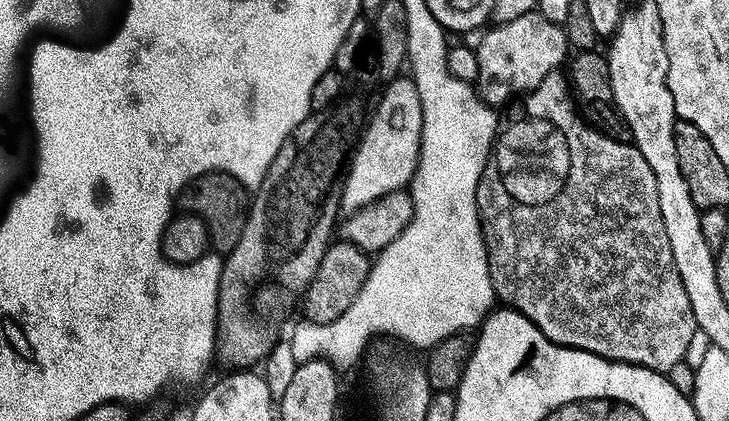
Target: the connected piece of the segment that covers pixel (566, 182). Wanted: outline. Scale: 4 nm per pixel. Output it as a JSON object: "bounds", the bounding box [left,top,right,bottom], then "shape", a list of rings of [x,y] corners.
{"bounds":[476,70,698,373],"shape":[[[557,70],[542,78],[538,86],[523,93],[508,110],[499,121],[499,131],[476,187],[476,208],[480,218],[480,232],[487,248],[493,295],[503,305],[523,314],[547,340],[553,340],[564,348],[577,348],[621,364],[638,364],[652,372],[671,373],[671,368],[676,368],[683,362],[692,339],[698,336],[698,329],[694,310],[690,310],[686,286],[682,286],[682,278],[678,278],[678,266],[674,266],[670,238],[666,238],[666,226],[662,223],[662,210],[658,206],[658,182],[654,182],[654,173],[646,158],[642,158],[635,144],[623,144],[622,141],[615,140],[612,134],[593,126],[577,111],[570,95],[570,81],[563,71]]]}

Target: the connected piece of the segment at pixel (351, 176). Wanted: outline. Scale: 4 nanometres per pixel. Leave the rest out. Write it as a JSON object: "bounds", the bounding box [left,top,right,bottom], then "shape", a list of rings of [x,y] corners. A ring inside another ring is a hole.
{"bounds":[340,75,422,210],"shape":[[[397,75],[396,79],[389,80],[383,85],[378,99],[374,104],[374,111],[369,115],[364,131],[360,133],[360,143],[352,153],[348,171],[344,177],[344,187],[340,193],[340,203],[345,209],[355,210],[382,198],[391,192],[407,189],[416,172],[416,163],[420,157],[420,135],[422,134],[422,104],[419,102],[418,90],[415,82],[407,75]]]}

